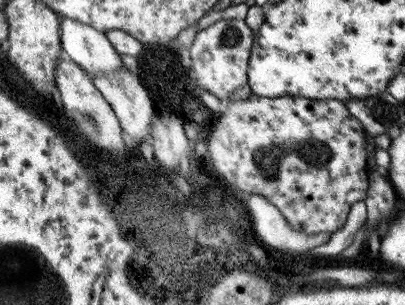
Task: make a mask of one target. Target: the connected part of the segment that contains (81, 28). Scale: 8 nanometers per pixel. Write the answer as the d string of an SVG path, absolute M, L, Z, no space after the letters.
M61 17L60 21L63 53L91 78L95 74L112 74L125 69L125 63L109 41L107 33L99 32L69 17Z

